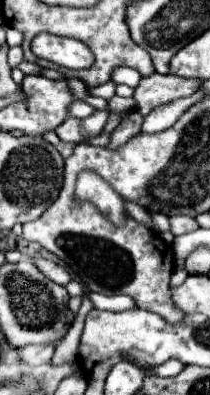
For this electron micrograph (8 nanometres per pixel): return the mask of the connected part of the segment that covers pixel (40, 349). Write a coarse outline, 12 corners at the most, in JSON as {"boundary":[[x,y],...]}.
{"boundary":[[28,345],[20,359],[28,365],[50,363],[56,345]]}

